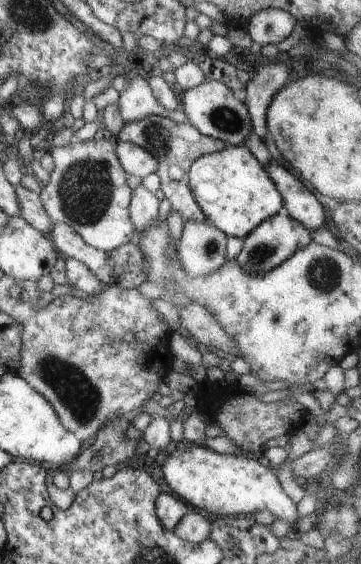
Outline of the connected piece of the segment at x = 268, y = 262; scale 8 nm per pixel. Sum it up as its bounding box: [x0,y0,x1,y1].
[236,208,313,276]

